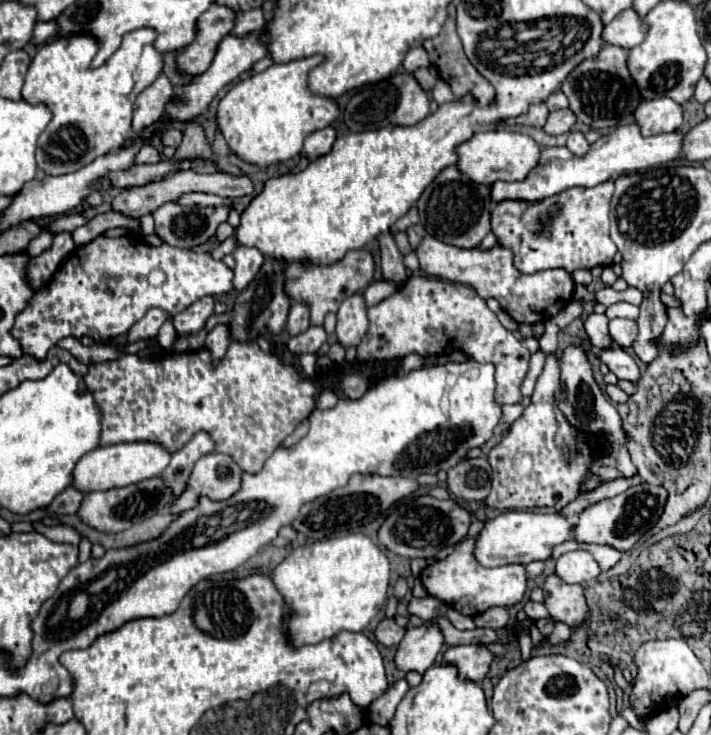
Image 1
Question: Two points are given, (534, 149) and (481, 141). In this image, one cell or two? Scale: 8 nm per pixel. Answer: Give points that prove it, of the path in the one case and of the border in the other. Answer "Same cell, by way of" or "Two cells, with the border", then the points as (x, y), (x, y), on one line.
Same cell, by way of (519, 143)

